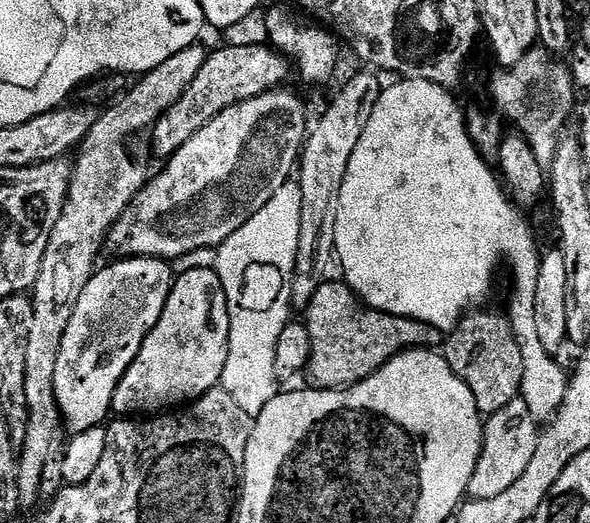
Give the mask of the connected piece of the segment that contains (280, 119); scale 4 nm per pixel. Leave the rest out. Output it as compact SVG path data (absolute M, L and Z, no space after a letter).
M274 88L268 94L261 94L257 98L248 98L242 102L236 102L233 106L229 106L225 110L220 110L218 114L211 119L203 128L199 128L199 132L195 132L195 136L191 136L191 140L187 140L187 144L183 144L183 148L179 148L164 163L165 166L158 172L154 178L150 177L142 186L141 191L133 197L127 209L119 216L119 220L109 229L107 235L108 249L113 249L114 255L121 258L159 258L162 260L172 260L183 256L185 253L191 253L193 250L205 250L222 246L228 238L233 235L247 219L255 212L259 212L259 208L263 208L263 204L276 190L285 182L290 181L289 174L298 169L299 159L301 157L301 148L305 144L307 137L307 122L305 126L305 110L301 107L301 102L286 88Z

